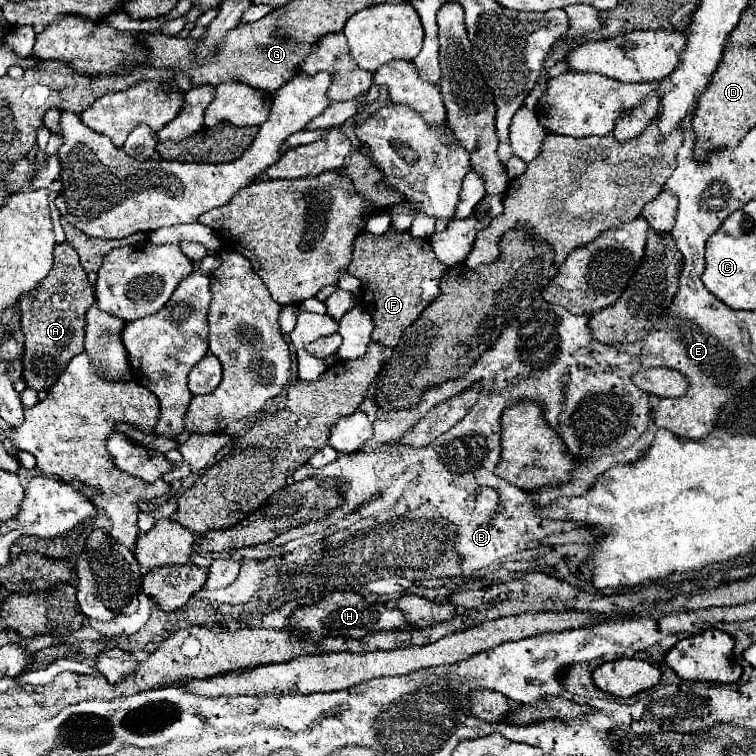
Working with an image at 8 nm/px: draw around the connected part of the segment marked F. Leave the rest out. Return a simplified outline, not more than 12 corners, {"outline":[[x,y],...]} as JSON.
{"outline":[[392,227],[358,235],[372,339],[397,345],[440,295],[448,267],[430,239]]}

